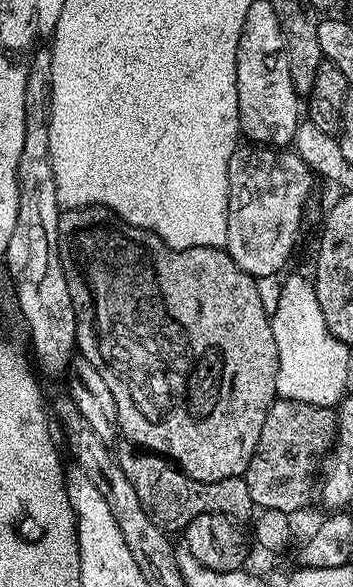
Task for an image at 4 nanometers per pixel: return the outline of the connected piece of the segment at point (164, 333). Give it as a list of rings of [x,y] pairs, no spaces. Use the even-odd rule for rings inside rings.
[[[89,208],[89,214],[85,214],[85,220],[89,218],[89,238],[83,240],[83,252],[89,252],[89,262],[75,262],[75,264],[61,264],[67,278],[67,290],[71,290],[71,302],[73,309],[77,315],[77,346],[80,355],[87,358],[87,362],[91,362],[91,366],[95,366],[95,370],[99,370],[101,377],[107,381],[107,386],[111,390],[111,395],[115,397],[115,406],[119,410],[119,422],[117,427],[120,435],[124,437],[130,444],[136,444],[138,448],[144,448],[151,452],[156,452],[162,458],[168,458],[180,471],[186,472],[192,480],[199,482],[219,482],[223,478],[231,478],[232,476],[244,476],[247,466],[251,462],[251,454],[255,454],[255,446],[259,446],[259,434],[263,431],[263,418],[267,418],[267,410],[273,401],[278,399],[277,395],[277,347],[275,346],[275,334],[273,333],[273,321],[271,319],[270,309],[265,309],[265,300],[261,297],[261,292],[257,289],[258,281],[251,274],[247,274],[237,265],[229,256],[224,248],[191,248],[191,308],[169,308],[167,298],[163,294],[161,288],[161,280],[159,280],[159,272],[157,272],[157,260],[155,260],[155,252],[141,240],[135,240],[133,236],[127,234],[127,230],[123,230],[123,220],[120,220],[114,212],[107,214],[107,208]]]

